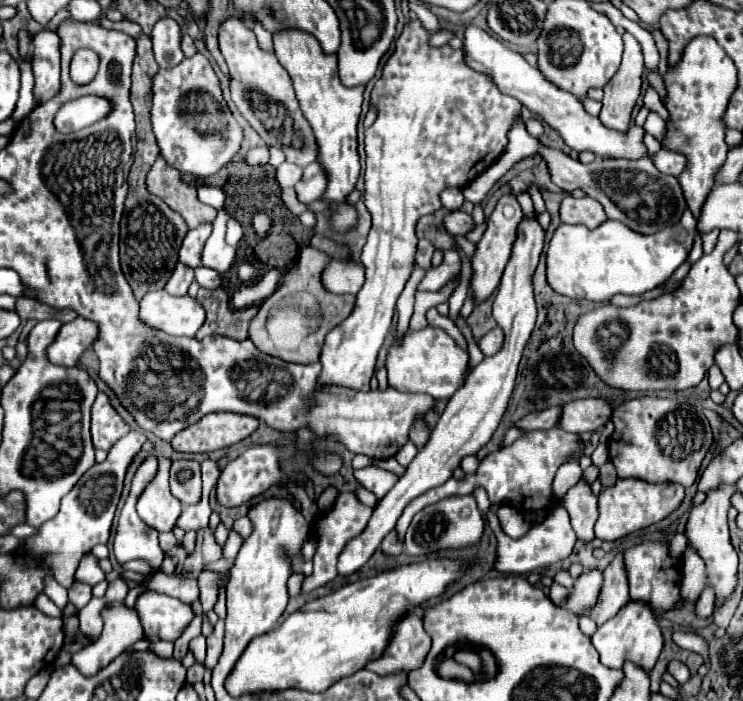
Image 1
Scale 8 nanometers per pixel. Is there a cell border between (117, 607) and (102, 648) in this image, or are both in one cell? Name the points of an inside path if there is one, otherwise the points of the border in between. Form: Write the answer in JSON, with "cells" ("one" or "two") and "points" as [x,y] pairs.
{"cells":"one","points":[[114,637]]}

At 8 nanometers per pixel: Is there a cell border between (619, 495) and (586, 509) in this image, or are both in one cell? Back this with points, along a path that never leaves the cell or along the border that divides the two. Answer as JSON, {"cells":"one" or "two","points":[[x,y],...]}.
{"cells":"two","points":[[597,498],[597,507],[599,510],[599,518],[597,519],[595,525],[595,533],[597,537]]}

